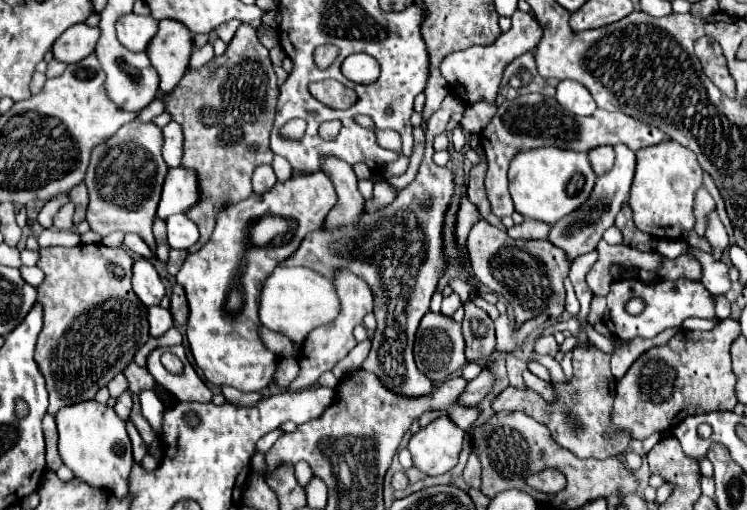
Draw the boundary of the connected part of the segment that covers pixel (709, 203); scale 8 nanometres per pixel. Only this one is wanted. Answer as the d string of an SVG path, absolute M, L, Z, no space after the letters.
M700 187L694 195L694 217L696 217L696 225L694 225L694 231L698 235L704 235L704 229L706 229L706 215L714 209L714 199L712 195Z

